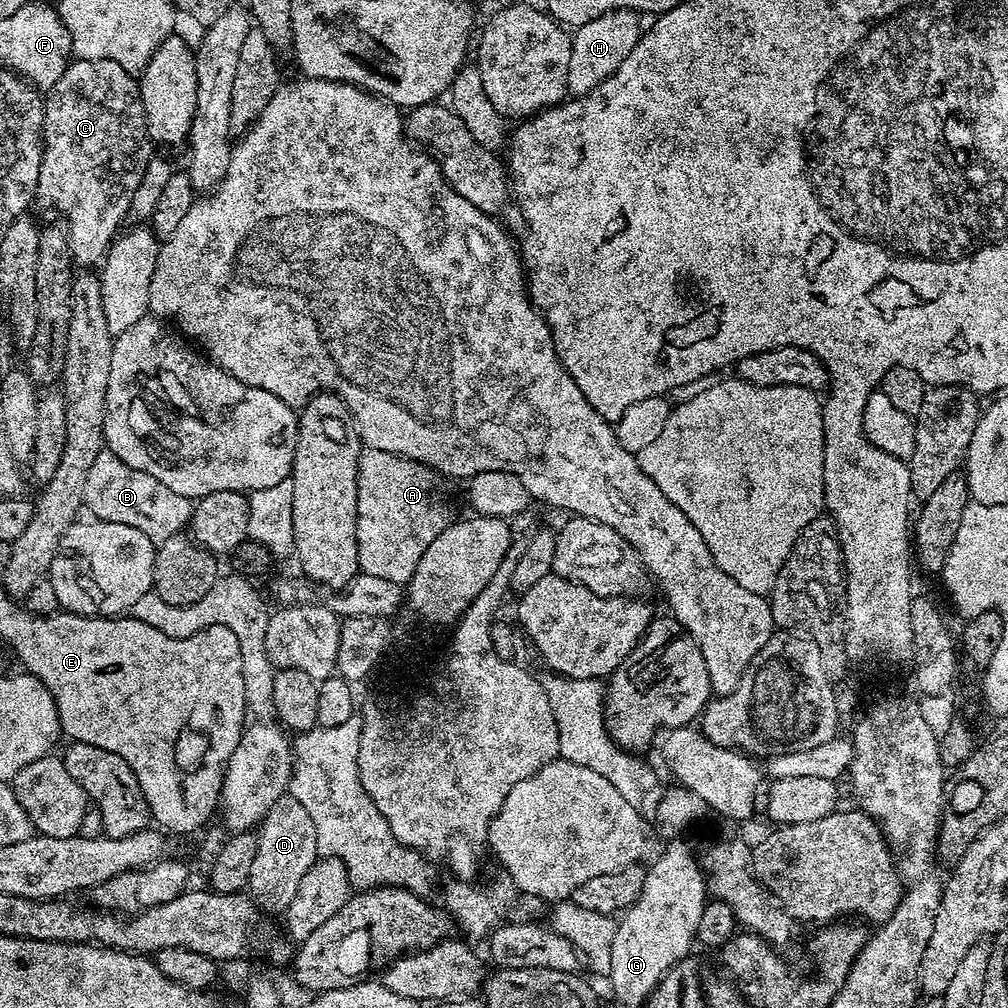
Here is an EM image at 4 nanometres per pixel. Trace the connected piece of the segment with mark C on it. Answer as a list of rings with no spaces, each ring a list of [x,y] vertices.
[[[75,59],[44,97],[42,149],[33,207],[54,208],[64,220],[70,217],[66,208],[114,208],[114,227],[119,231],[154,151],[137,79],[112,60]]]

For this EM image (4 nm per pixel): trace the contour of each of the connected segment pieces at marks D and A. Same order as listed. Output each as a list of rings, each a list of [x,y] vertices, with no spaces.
[[[283,798],[277,804],[277,814],[278,820],[269,818],[259,825],[256,834],[258,839],[257,850],[252,866],[250,866],[247,887],[253,895],[259,896],[258,894],[262,894],[260,904],[263,909],[266,907],[270,910],[279,910],[279,912],[282,912],[288,908],[294,896],[296,896],[298,885],[303,881],[304,874],[310,870],[318,859],[319,853],[317,850],[317,835],[315,833],[314,822],[311,821],[310,814],[308,814],[307,808],[302,806],[302,802],[291,798]]]
[[[368,448],[368,468],[357,478],[357,492],[362,492],[364,480],[364,536],[372,536],[369,548],[358,550],[359,566],[374,578],[407,585],[418,568],[419,559],[426,548],[454,520],[452,504],[444,493],[445,477],[435,468],[427,468],[404,456],[384,450]]]

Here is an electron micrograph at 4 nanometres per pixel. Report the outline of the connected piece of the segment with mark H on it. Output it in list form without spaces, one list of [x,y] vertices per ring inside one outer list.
[[[620,9],[614,12],[607,12],[596,19],[591,19],[590,22],[573,31],[571,35],[569,73],[567,76],[567,93],[569,95],[573,97],[591,95],[592,90],[595,89],[594,91],[597,91],[602,86],[600,84],[603,81],[604,83],[609,81],[617,68],[635,53],[633,50],[640,38],[640,24],[638,20],[640,20],[639,15],[631,9]]]

